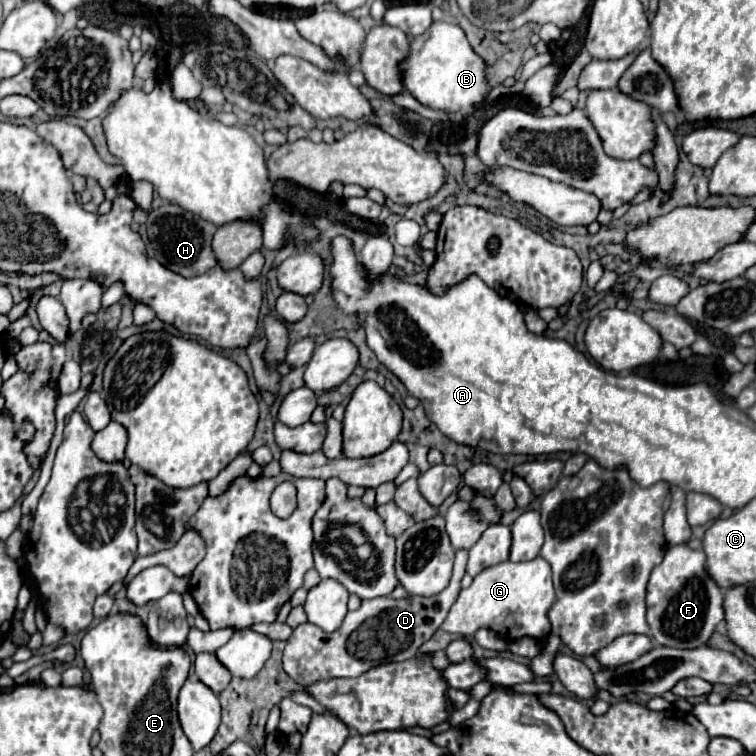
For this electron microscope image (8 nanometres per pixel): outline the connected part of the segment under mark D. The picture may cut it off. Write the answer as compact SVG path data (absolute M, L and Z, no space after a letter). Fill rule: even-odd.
M456 550L454 572L450 584L436 596L408 596L408 598L390 598L378 596L372 600L362 600L360 608L348 612L342 626L332 634L326 634L318 626L304 622L300 624L286 642L284 648L284 672L300 686L312 686L316 682L326 682L332 678L354 678L366 670L386 664L402 662L414 658L418 648L434 636L448 616L448 610L460 594L460 580L464 576L464 566L468 560L468 550Z

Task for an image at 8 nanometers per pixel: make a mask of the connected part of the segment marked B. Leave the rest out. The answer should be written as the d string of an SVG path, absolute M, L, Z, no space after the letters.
M434 22L424 34L410 40L410 58L402 64L404 88L424 106L446 114L468 116L478 104L488 100L492 90L488 80L486 60L468 44L464 30L458 24Z

